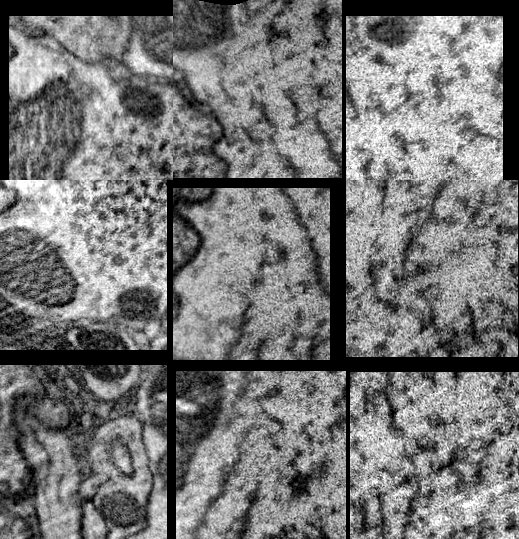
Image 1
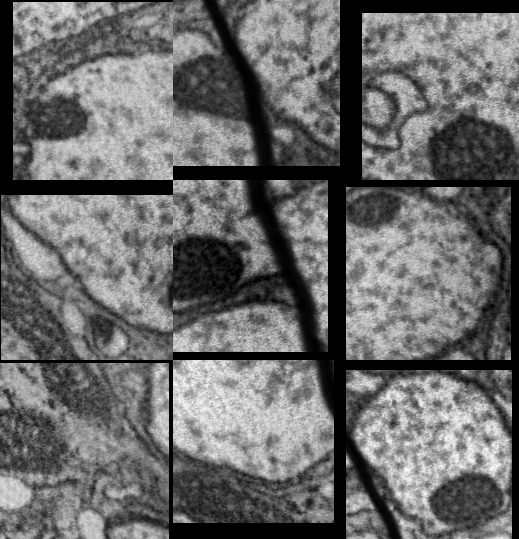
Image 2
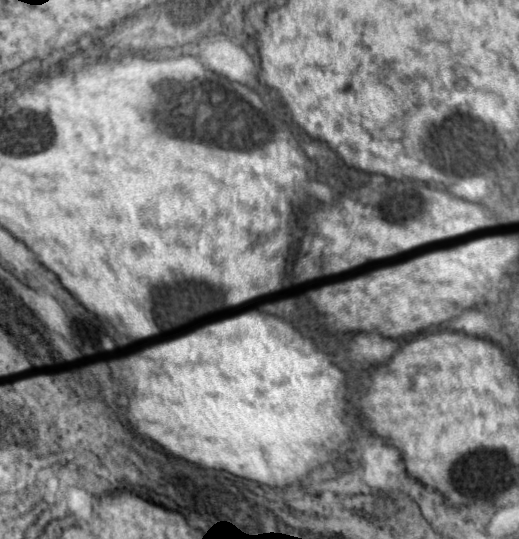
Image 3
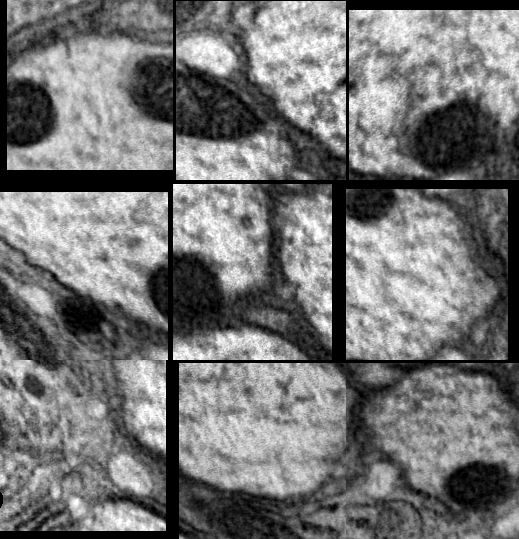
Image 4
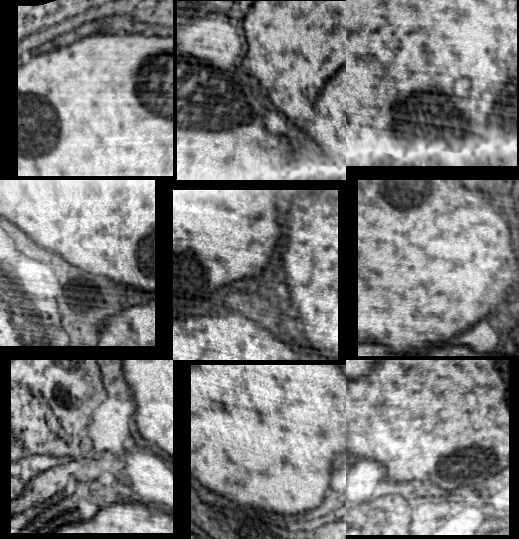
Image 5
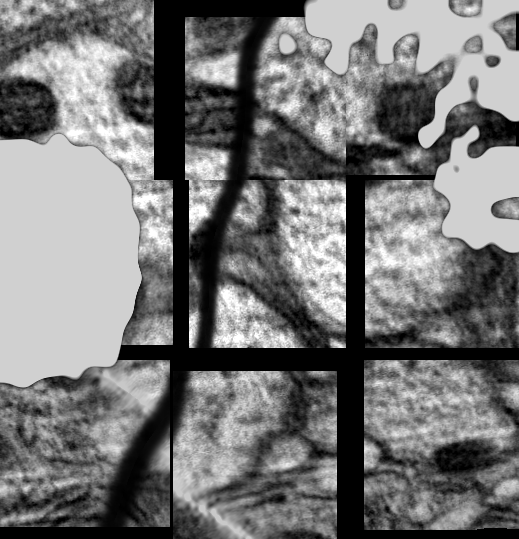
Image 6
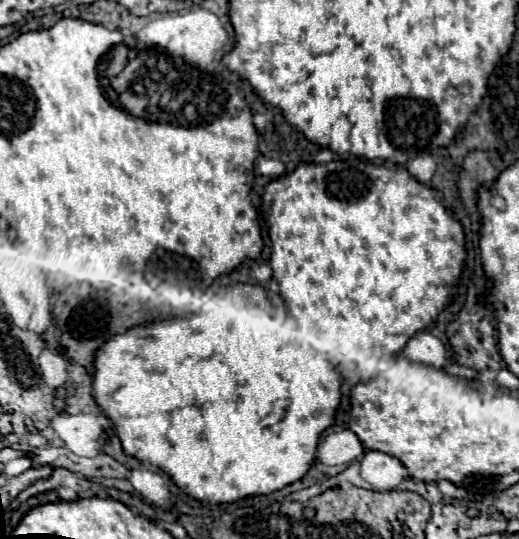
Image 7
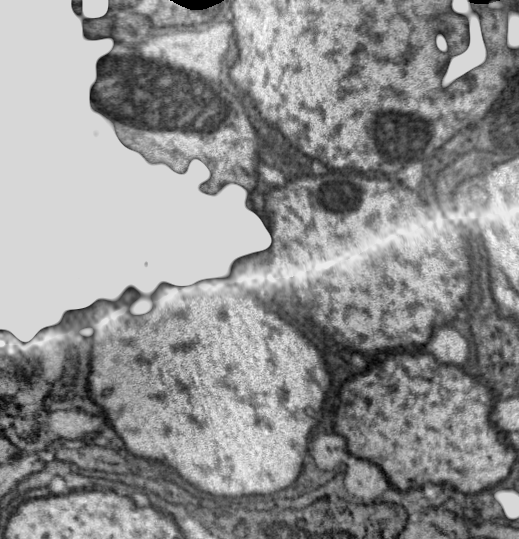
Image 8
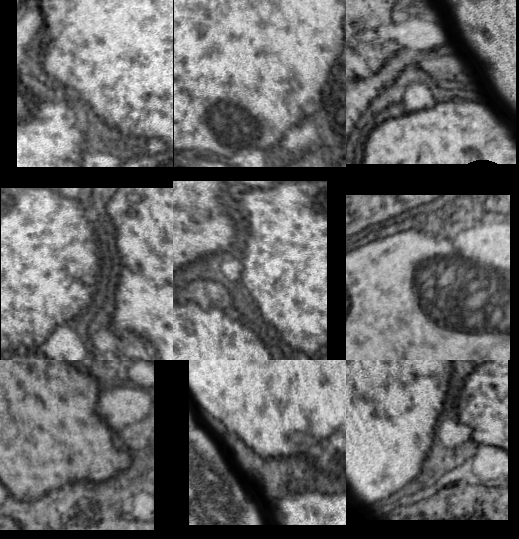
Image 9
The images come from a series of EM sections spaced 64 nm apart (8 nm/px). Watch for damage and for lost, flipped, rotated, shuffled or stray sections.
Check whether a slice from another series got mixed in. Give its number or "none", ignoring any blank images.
1

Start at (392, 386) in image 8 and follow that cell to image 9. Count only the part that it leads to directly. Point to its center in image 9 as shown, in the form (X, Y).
(30, 420)

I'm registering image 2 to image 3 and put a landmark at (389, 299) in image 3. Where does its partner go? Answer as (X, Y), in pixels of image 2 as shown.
(365, 334)

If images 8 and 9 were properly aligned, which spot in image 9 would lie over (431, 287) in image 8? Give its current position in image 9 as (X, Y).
(60, 292)

